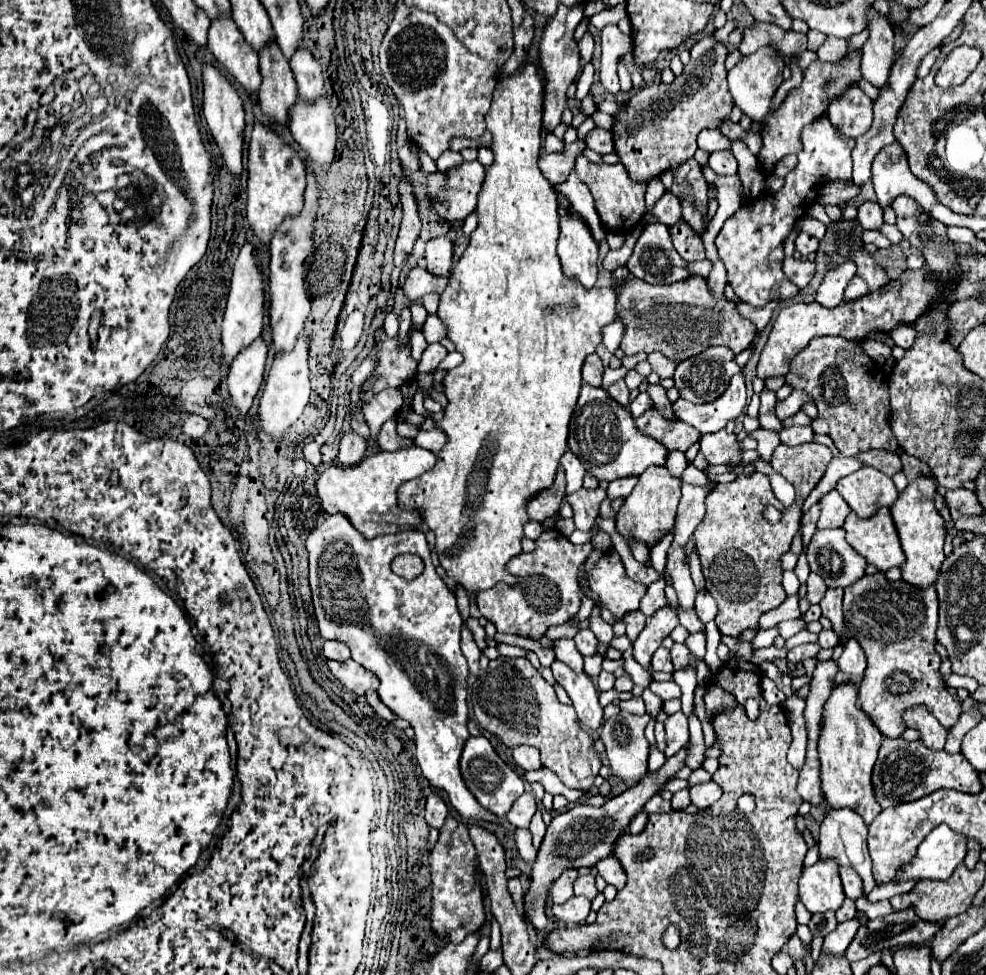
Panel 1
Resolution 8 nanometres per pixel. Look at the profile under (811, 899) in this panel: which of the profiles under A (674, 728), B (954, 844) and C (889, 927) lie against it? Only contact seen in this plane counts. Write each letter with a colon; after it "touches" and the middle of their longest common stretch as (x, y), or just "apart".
A: apart
B: apart
C: apart

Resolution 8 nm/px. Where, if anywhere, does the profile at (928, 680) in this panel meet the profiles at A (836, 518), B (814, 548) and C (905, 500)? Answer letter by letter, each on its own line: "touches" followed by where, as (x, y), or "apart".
A: apart
B: touches (855, 581)
C: touches (914, 585)

